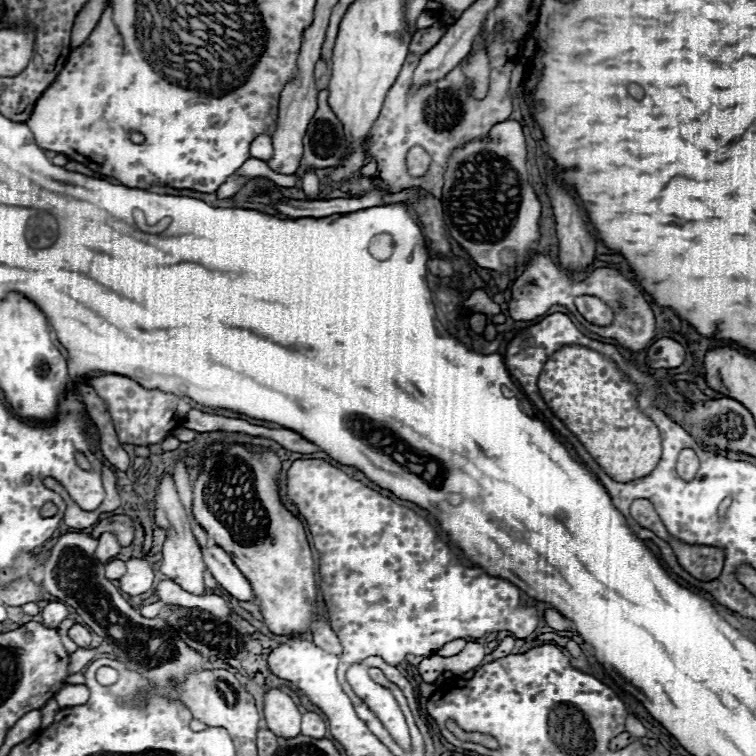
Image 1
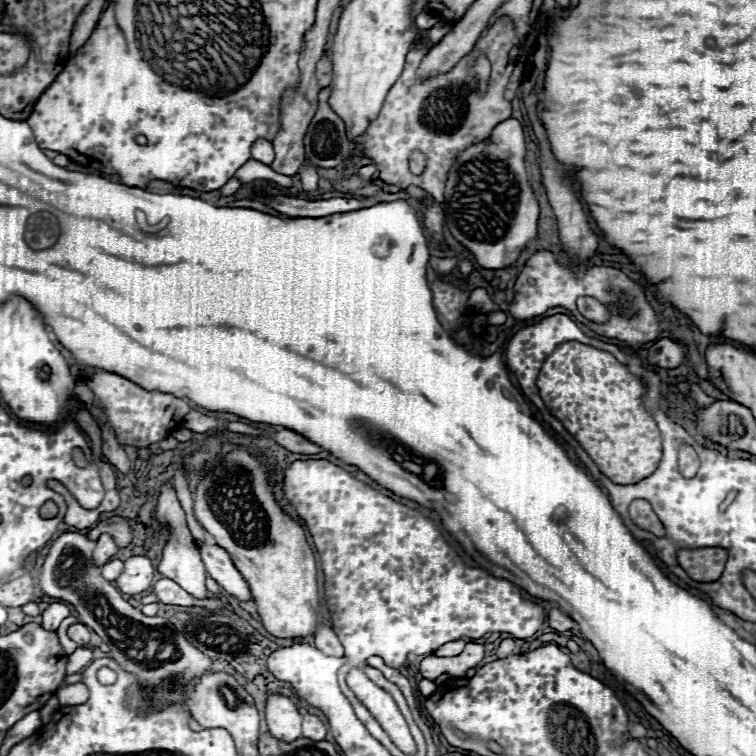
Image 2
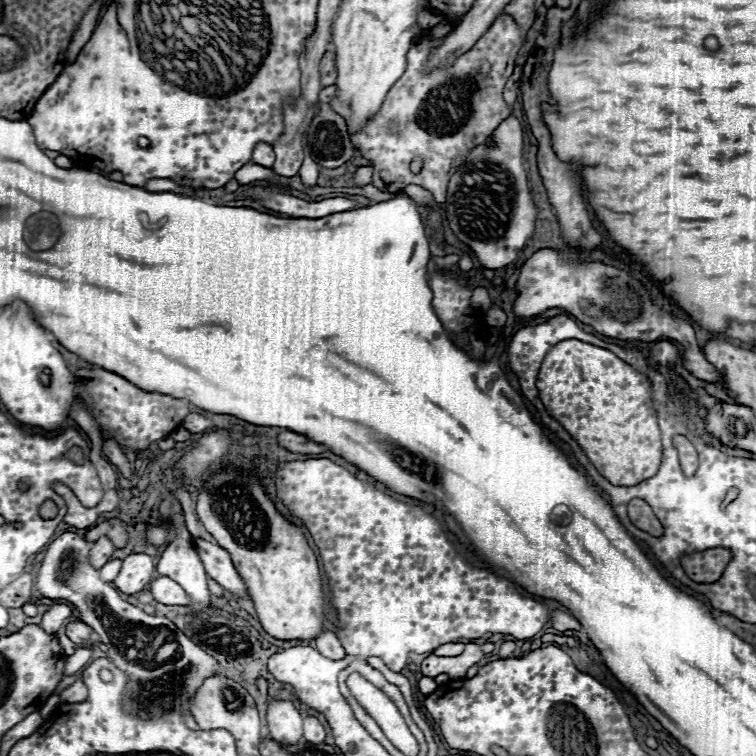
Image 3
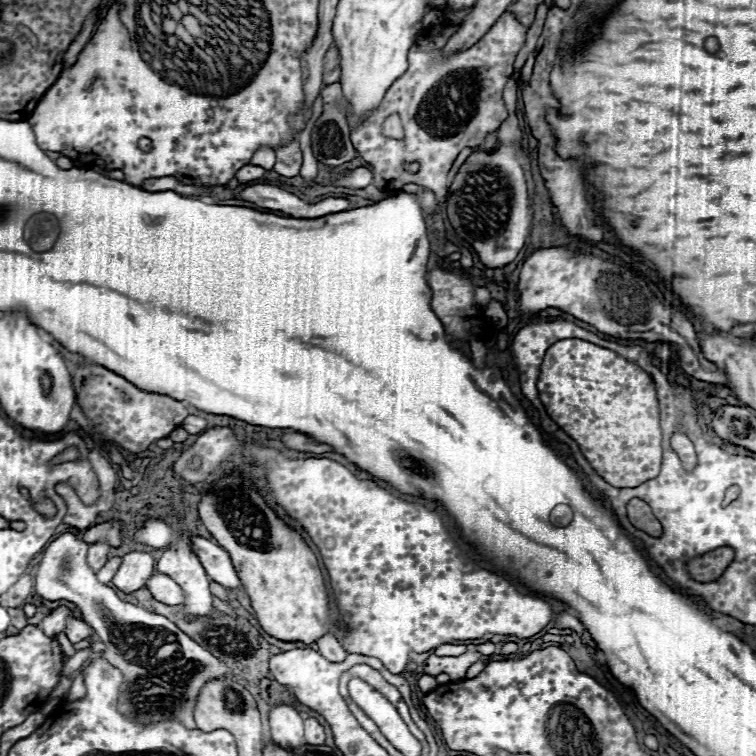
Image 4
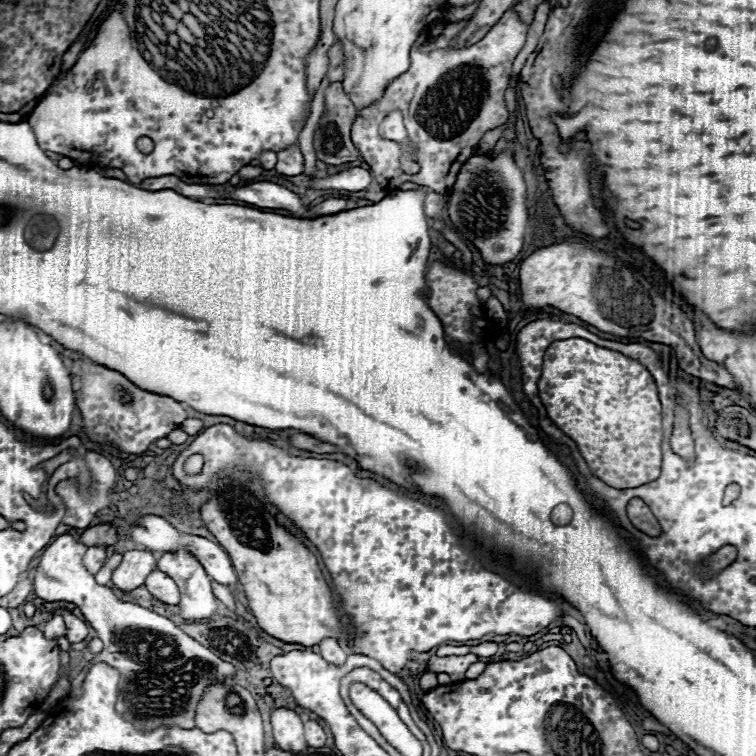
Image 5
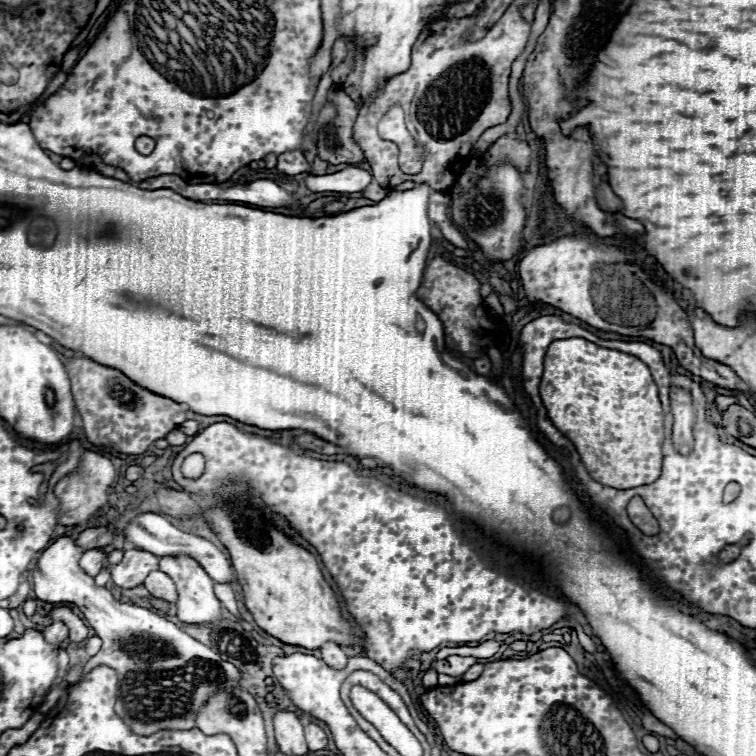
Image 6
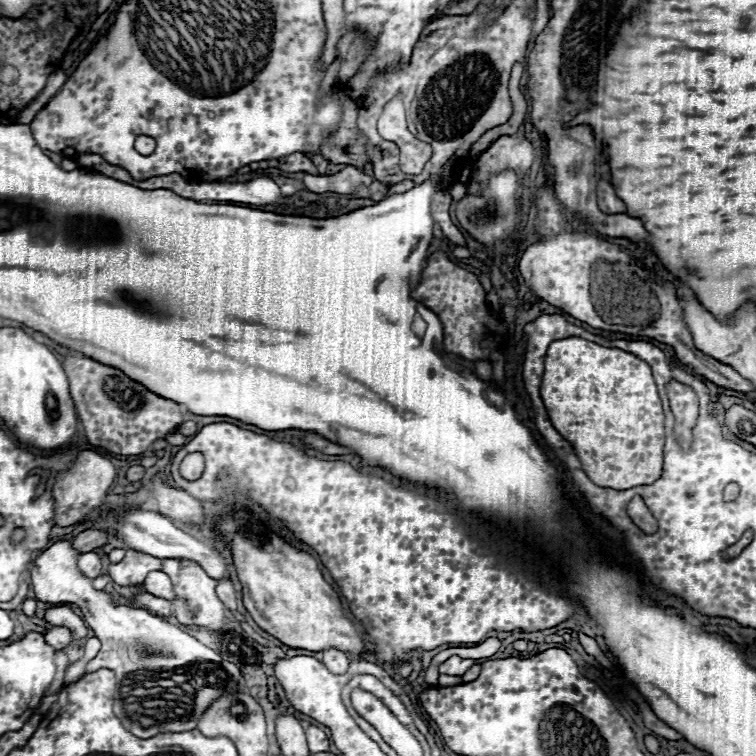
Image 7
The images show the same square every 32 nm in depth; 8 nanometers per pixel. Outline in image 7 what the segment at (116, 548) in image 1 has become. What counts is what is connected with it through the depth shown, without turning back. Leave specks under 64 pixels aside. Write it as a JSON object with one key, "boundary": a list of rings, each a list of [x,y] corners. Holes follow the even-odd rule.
{"boundary":[[[86,552],[78,558],[78,566],[84,574],[88,574],[88,578],[96,578],[102,572],[102,556],[98,552]]]}

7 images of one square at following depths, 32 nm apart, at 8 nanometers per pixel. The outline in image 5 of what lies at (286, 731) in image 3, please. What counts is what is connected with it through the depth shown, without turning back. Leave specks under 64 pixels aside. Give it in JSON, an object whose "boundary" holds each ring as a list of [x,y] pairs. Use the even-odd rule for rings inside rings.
{"boundary":[[[290,708],[272,710],[270,724],[272,724],[274,740],[282,750],[288,750],[292,754],[304,750],[304,746],[306,746],[304,728],[302,728],[300,716],[294,710],[290,710]]]}

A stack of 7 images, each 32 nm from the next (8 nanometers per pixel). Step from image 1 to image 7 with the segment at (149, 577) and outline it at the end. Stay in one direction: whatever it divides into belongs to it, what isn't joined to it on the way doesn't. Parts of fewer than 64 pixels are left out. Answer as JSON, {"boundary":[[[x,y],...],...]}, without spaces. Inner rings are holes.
{"boundary":[[[126,550],[126,556],[122,562],[108,566],[108,574],[114,580],[114,584],[130,588],[130,586],[142,584],[150,572],[161,569],[160,559],[134,552],[134,550]]]}

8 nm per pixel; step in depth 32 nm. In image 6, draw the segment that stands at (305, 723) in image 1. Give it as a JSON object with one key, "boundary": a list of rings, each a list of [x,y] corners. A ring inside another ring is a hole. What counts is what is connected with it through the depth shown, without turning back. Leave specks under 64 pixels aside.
{"boundary":[[[310,722],[310,724],[306,726],[306,742],[308,742],[308,748],[310,748],[310,750],[322,750],[322,748],[326,748],[326,744],[328,744],[324,730],[322,730],[320,726],[316,726],[314,722]]]}

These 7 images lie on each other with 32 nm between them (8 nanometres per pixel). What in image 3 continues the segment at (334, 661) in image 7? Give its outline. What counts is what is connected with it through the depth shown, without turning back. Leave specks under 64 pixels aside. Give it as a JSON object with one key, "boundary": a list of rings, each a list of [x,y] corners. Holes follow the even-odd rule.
{"boundary":[[[322,630],[322,632],[316,636],[316,648],[318,648],[324,656],[328,656],[328,658],[340,660],[340,658],[346,656],[340,640],[336,638],[336,634],[334,634],[332,630]]]}

